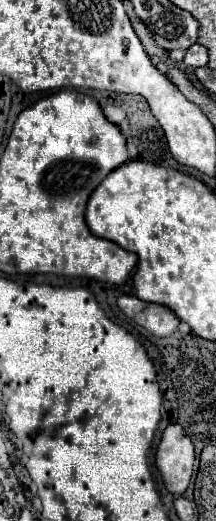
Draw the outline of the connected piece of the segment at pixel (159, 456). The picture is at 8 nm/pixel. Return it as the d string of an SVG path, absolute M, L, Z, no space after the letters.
M170 424L164 430L156 450L156 464L168 492L174 496L184 494L192 478L194 446L180 424Z

